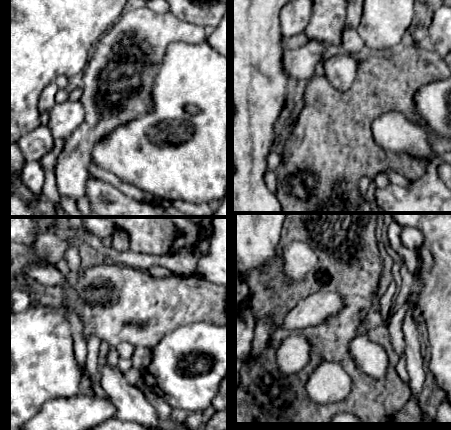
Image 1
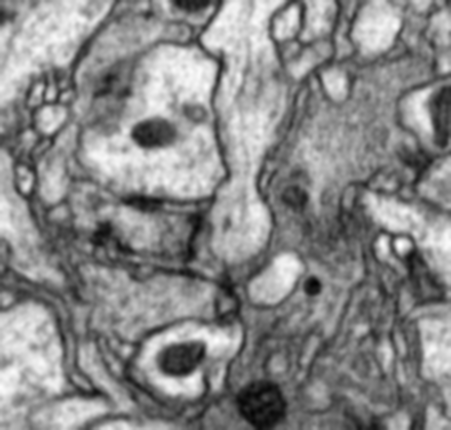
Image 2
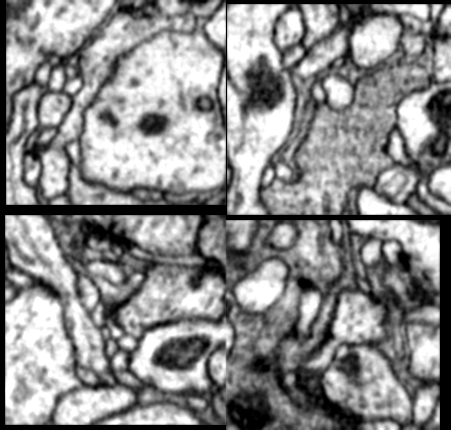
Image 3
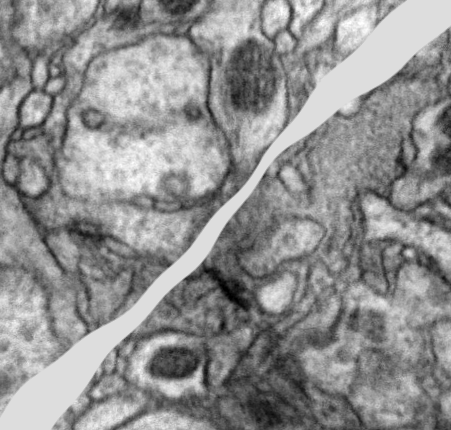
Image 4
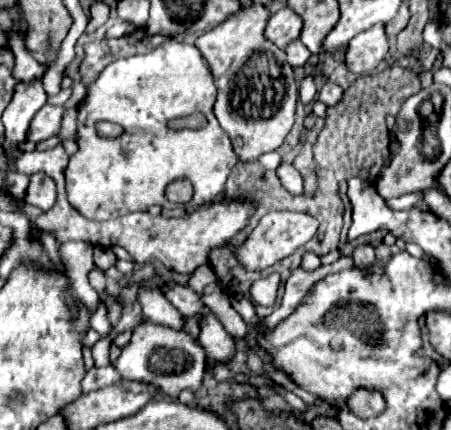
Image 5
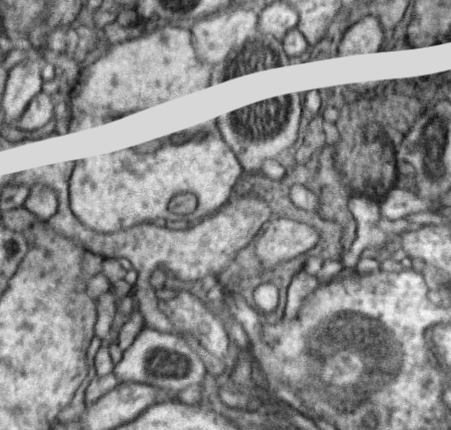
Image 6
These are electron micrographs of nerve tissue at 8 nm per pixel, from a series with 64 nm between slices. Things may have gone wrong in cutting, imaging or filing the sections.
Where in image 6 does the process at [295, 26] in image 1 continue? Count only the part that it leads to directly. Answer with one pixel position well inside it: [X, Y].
[276, 21]

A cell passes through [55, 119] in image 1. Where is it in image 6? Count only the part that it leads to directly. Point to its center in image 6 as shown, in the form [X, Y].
[35, 117]

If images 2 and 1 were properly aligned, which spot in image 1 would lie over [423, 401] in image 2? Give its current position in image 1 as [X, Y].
[434, 392]

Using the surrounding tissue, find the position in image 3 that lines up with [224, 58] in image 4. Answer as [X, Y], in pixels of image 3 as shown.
[234, 70]

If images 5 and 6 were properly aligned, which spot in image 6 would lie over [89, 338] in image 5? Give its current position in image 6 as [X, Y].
[92, 346]

